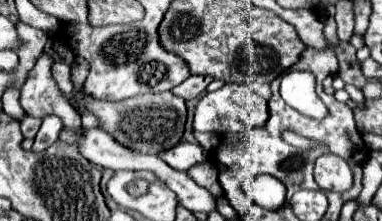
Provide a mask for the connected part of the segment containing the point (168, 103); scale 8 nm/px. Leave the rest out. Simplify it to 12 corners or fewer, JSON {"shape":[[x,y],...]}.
{"shape":[[71,65],[81,113],[131,151],[159,155],[185,131],[187,107],[171,91],[97,101],[77,89],[89,71]]}

